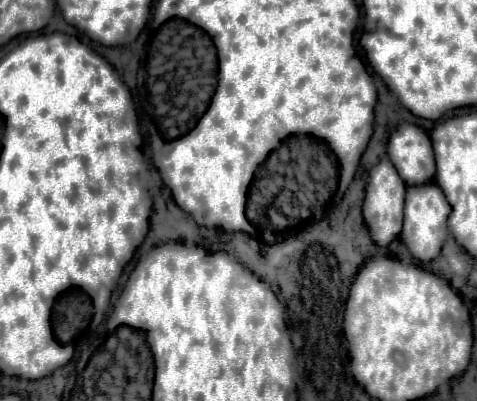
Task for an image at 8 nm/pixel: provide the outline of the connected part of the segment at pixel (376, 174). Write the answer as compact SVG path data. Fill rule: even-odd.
M388 158L380 160L368 176L368 186L366 186L366 196L364 196L364 222L370 230L370 238L378 246L388 246L402 230L402 208L404 208L404 194L406 194L406 184L394 170L392 162Z

